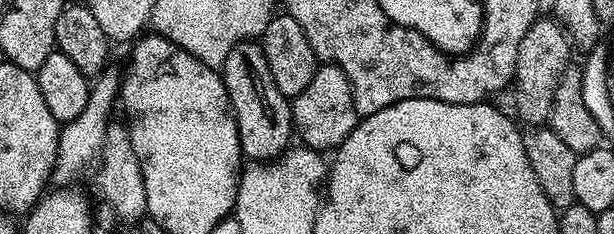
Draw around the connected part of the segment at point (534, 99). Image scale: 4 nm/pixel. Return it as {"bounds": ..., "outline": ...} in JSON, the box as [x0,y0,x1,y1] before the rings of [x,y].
{"bounds":[512,18,572,126],"outline":[[[553,18],[535,20],[528,34],[524,34],[520,50],[516,54],[512,81],[514,112],[523,125],[542,126],[549,121],[552,114],[552,98],[556,98],[558,79],[560,74],[564,74],[571,59],[570,52],[572,53],[570,37],[566,29]]]}

